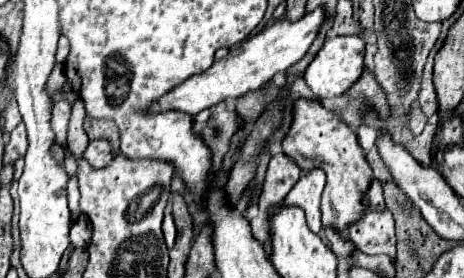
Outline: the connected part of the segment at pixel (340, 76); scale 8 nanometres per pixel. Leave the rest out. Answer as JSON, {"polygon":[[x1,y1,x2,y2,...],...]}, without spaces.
{"polygon":[[332,37,326,39,322,49,316,53,312,63,304,71,304,81,314,93,316,99,330,99,342,95,350,89,350,85,360,77,364,69,364,41,360,37]]}

